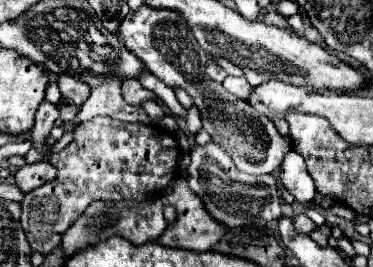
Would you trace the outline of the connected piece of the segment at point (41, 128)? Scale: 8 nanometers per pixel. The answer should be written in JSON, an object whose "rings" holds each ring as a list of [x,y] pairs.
{"rings":[[[44,100],[36,112],[36,124],[30,132],[30,138],[36,138],[36,148],[44,148],[44,138],[50,134],[56,118],[58,118],[56,104]]]}

